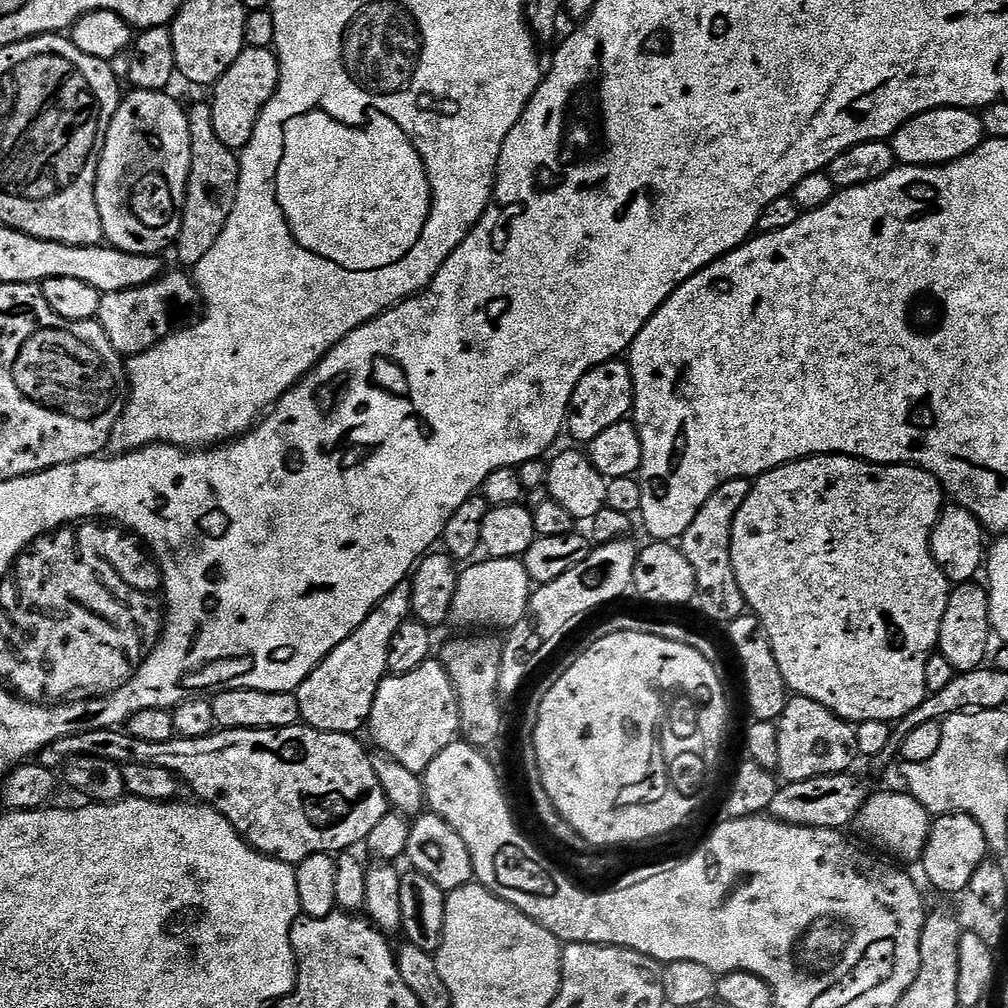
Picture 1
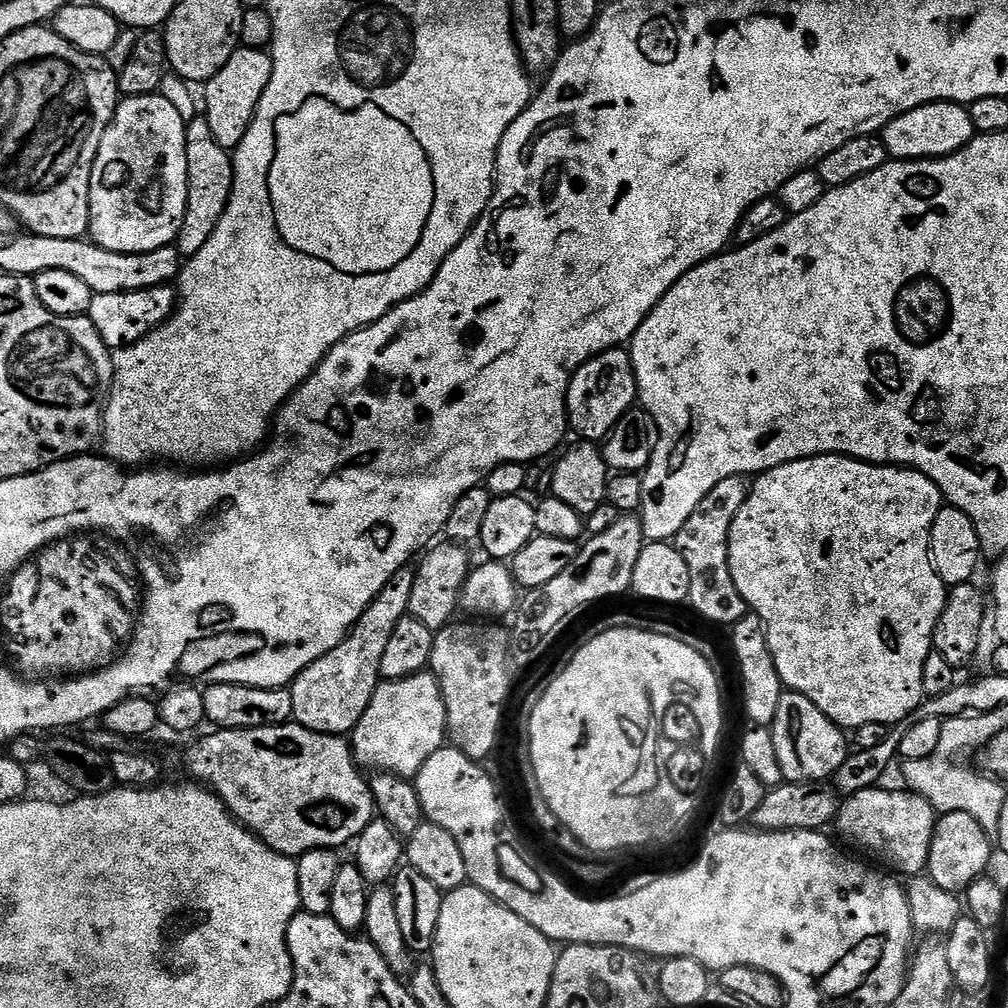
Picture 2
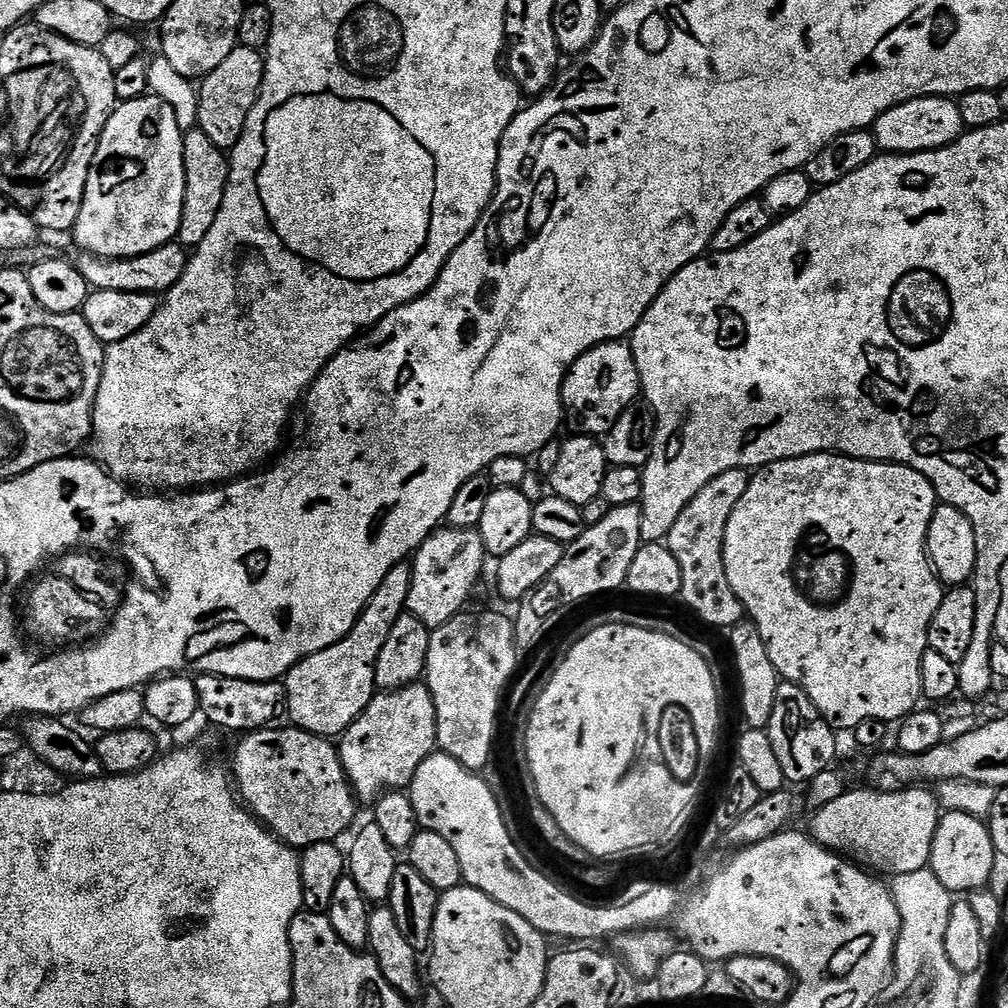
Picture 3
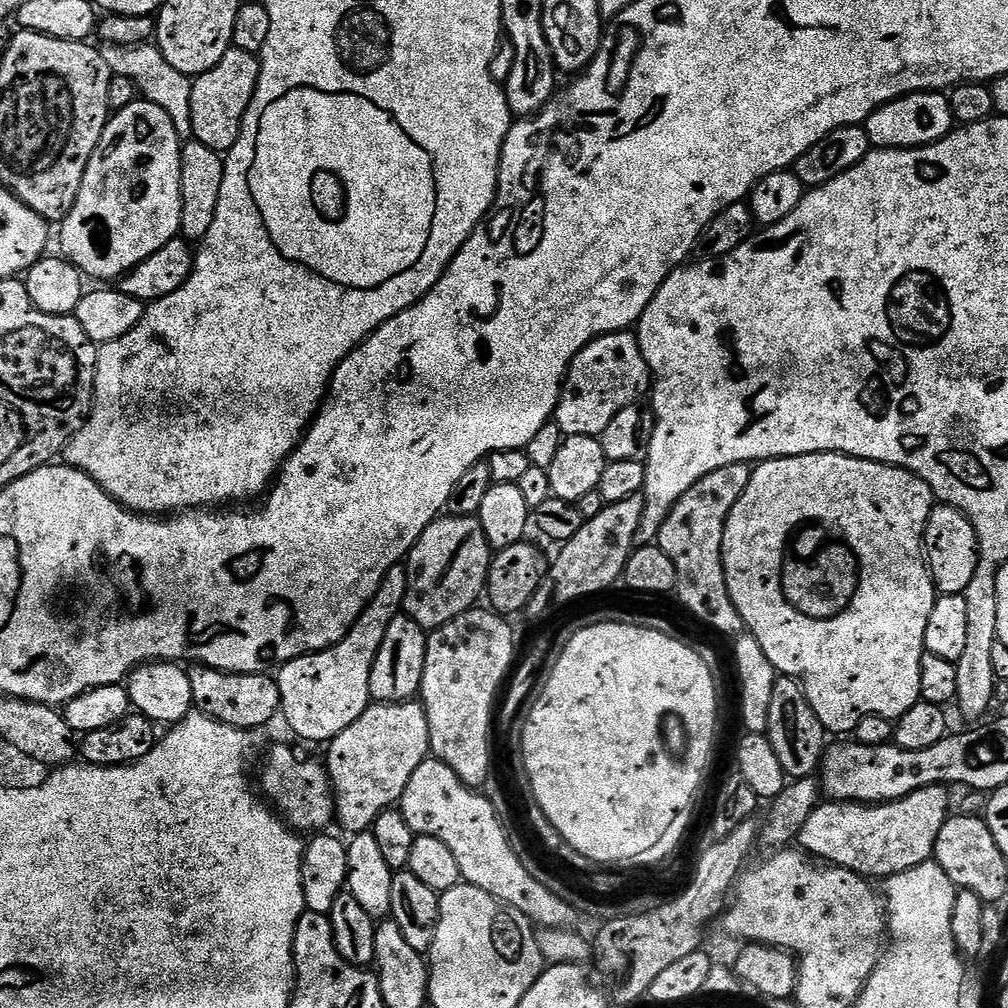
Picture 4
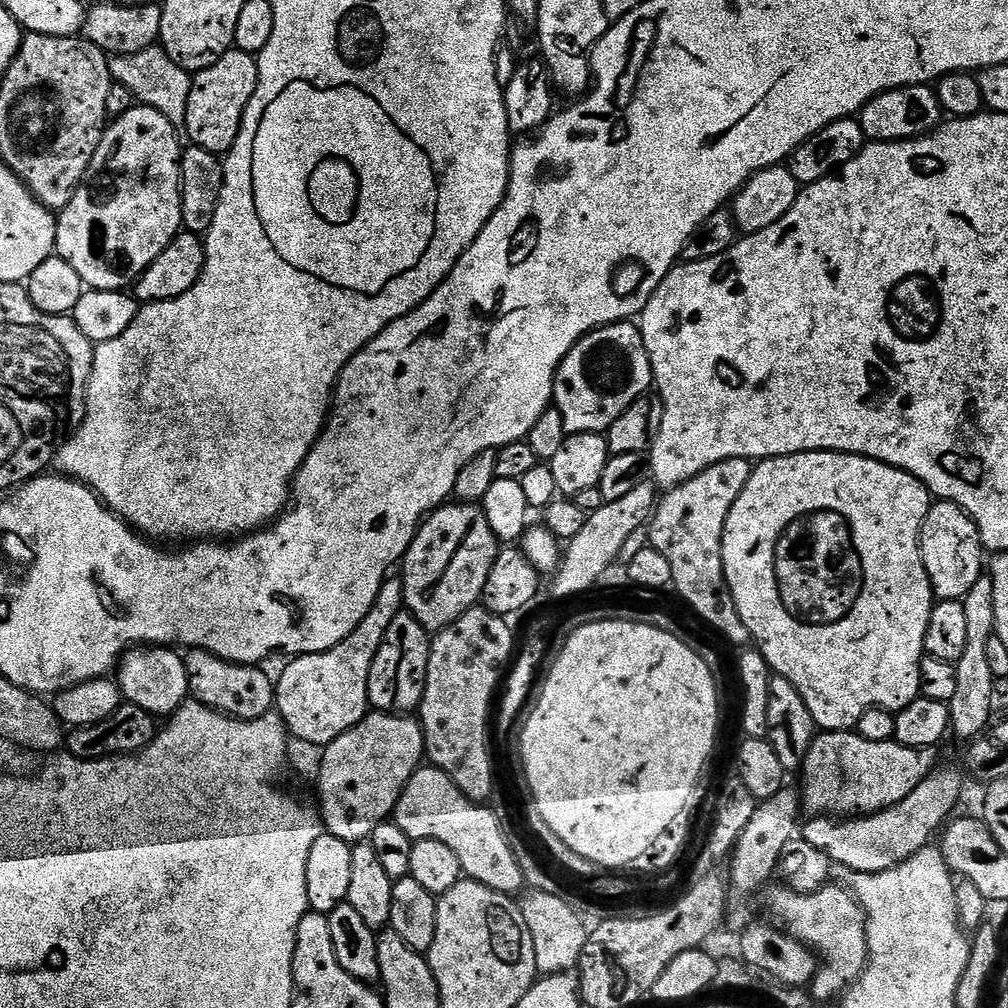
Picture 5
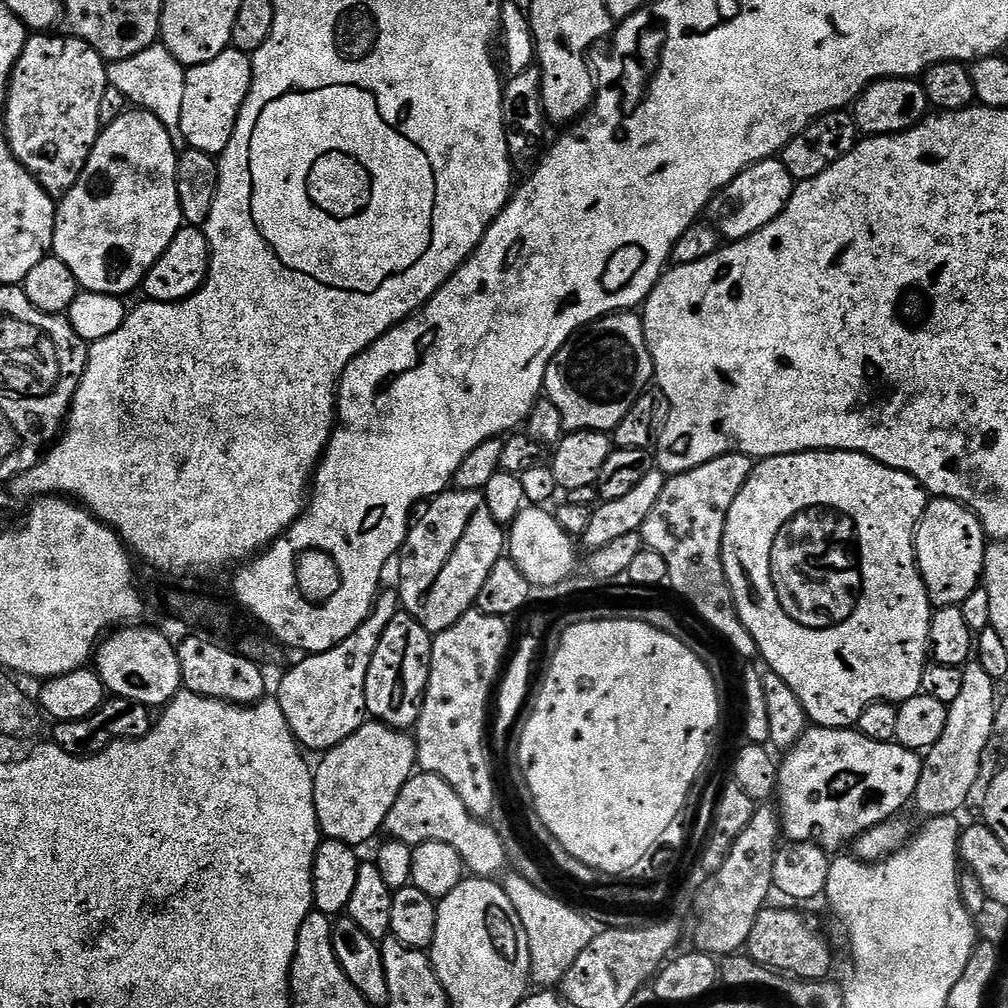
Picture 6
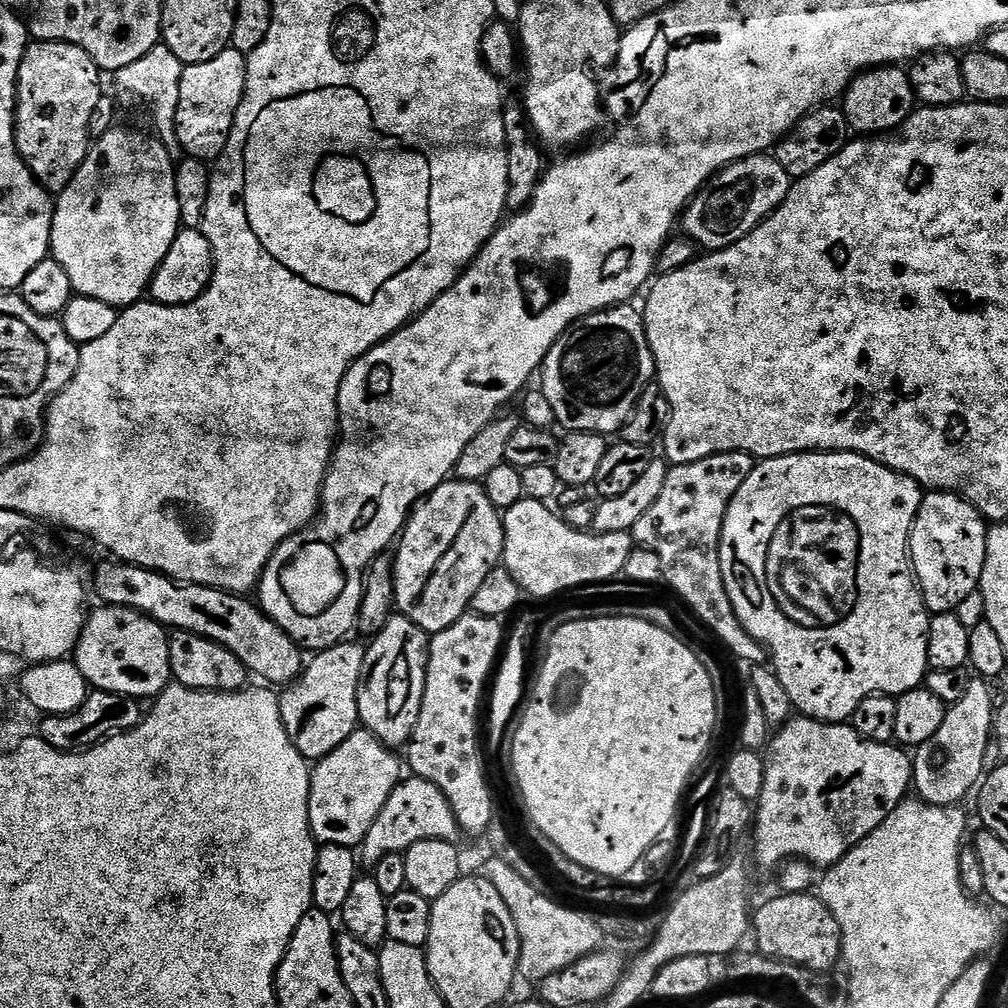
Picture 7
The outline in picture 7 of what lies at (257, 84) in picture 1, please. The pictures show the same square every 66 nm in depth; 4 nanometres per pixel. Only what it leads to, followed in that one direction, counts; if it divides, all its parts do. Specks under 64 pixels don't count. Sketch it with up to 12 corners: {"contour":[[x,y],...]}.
{"contour":[[236,46],[185,67],[176,130],[191,159],[215,162],[244,101]]}

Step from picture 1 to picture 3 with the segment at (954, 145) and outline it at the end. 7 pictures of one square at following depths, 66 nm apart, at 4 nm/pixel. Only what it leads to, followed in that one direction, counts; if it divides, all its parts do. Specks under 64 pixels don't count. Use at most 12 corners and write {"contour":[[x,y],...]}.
{"contour":[[914,98],[870,129],[884,154],[929,152],[963,136],[959,103]]}

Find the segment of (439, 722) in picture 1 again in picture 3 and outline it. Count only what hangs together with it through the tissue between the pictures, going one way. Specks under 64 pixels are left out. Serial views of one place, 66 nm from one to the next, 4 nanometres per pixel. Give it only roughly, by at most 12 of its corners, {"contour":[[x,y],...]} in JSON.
{"contour":[[427,683],[377,691],[338,740],[357,801],[437,751]]}

